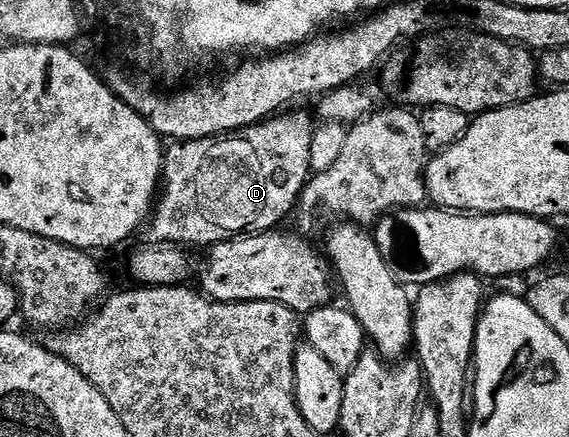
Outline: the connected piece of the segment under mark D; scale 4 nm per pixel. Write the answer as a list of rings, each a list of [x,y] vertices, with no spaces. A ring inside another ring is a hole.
[[[282,111],[257,125],[236,129],[220,140],[204,137],[198,141],[170,144],[165,149],[165,168],[161,171],[159,196],[151,220],[143,229],[144,240],[154,245],[184,242],[185,229],[192,227],[197,209],[215,228],[223,229],[229,235],[276,230],[280,226],[277,224],[292,209],[298,208],[301,192],[305,190],[311,176],[311,139],[315,121],[305,113],[289,112],[293,111]],[[189,185],[197,185],[201,193],[189,193]]]

